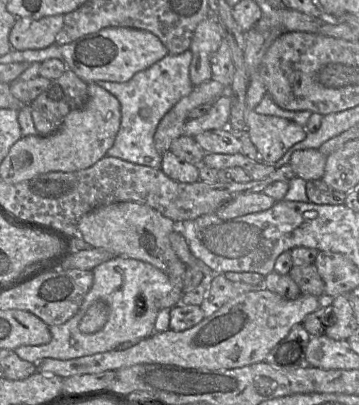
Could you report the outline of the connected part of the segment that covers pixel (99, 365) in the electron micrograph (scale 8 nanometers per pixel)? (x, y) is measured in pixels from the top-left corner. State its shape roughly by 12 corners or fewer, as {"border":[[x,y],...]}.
{"border":[[267,289],[126,350],[36,363],[67,378],[137,364],[209,370],[265,361],[323,302]]}

